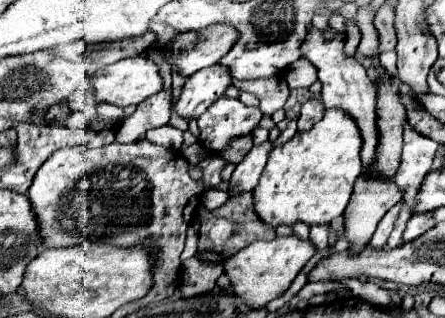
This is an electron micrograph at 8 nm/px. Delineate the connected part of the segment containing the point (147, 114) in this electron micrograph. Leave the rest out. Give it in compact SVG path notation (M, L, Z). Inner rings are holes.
M160 90L158 94L146 98L116 130L116 140L138 142L144 138L146 130L166 126L170 120L170 106L172 106L172 90Z

